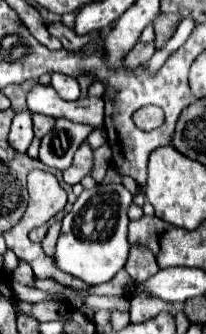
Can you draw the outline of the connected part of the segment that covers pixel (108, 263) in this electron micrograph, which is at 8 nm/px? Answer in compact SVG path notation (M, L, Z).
M97 184L91 190L83 190L73 210L65 214L61 236L57 240L55 262L63 272L81 278L83 282L97 286L111 280L129 258L127 210L133 202L131 192L123 184Z

